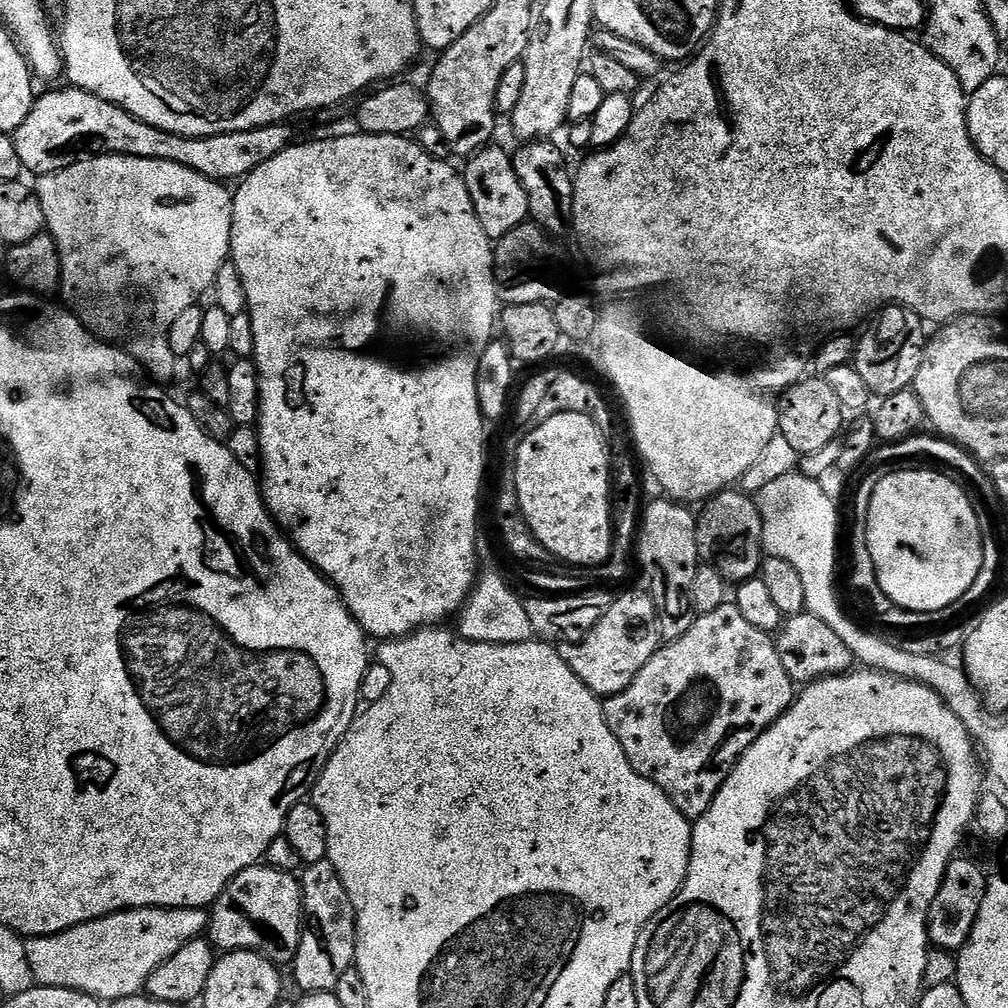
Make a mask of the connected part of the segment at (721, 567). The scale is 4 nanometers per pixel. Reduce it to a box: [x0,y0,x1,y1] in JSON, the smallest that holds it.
[696,490,764,582]

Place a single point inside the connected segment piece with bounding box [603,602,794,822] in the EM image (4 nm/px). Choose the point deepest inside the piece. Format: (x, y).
(690, 714)

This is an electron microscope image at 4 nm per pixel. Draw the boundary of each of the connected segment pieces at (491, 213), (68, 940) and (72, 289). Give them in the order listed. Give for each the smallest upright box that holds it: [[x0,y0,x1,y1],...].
[[462,147,529,242],[26,908,209,1002],[34,156,232,386]]

